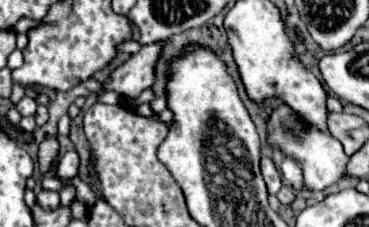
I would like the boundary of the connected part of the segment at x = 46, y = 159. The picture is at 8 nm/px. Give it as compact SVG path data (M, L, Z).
M47 135L39 145L39 171L41 171L41 175L51 171L51 165L57 159L57 155L59 155L59 141L57 141L57 137Z

